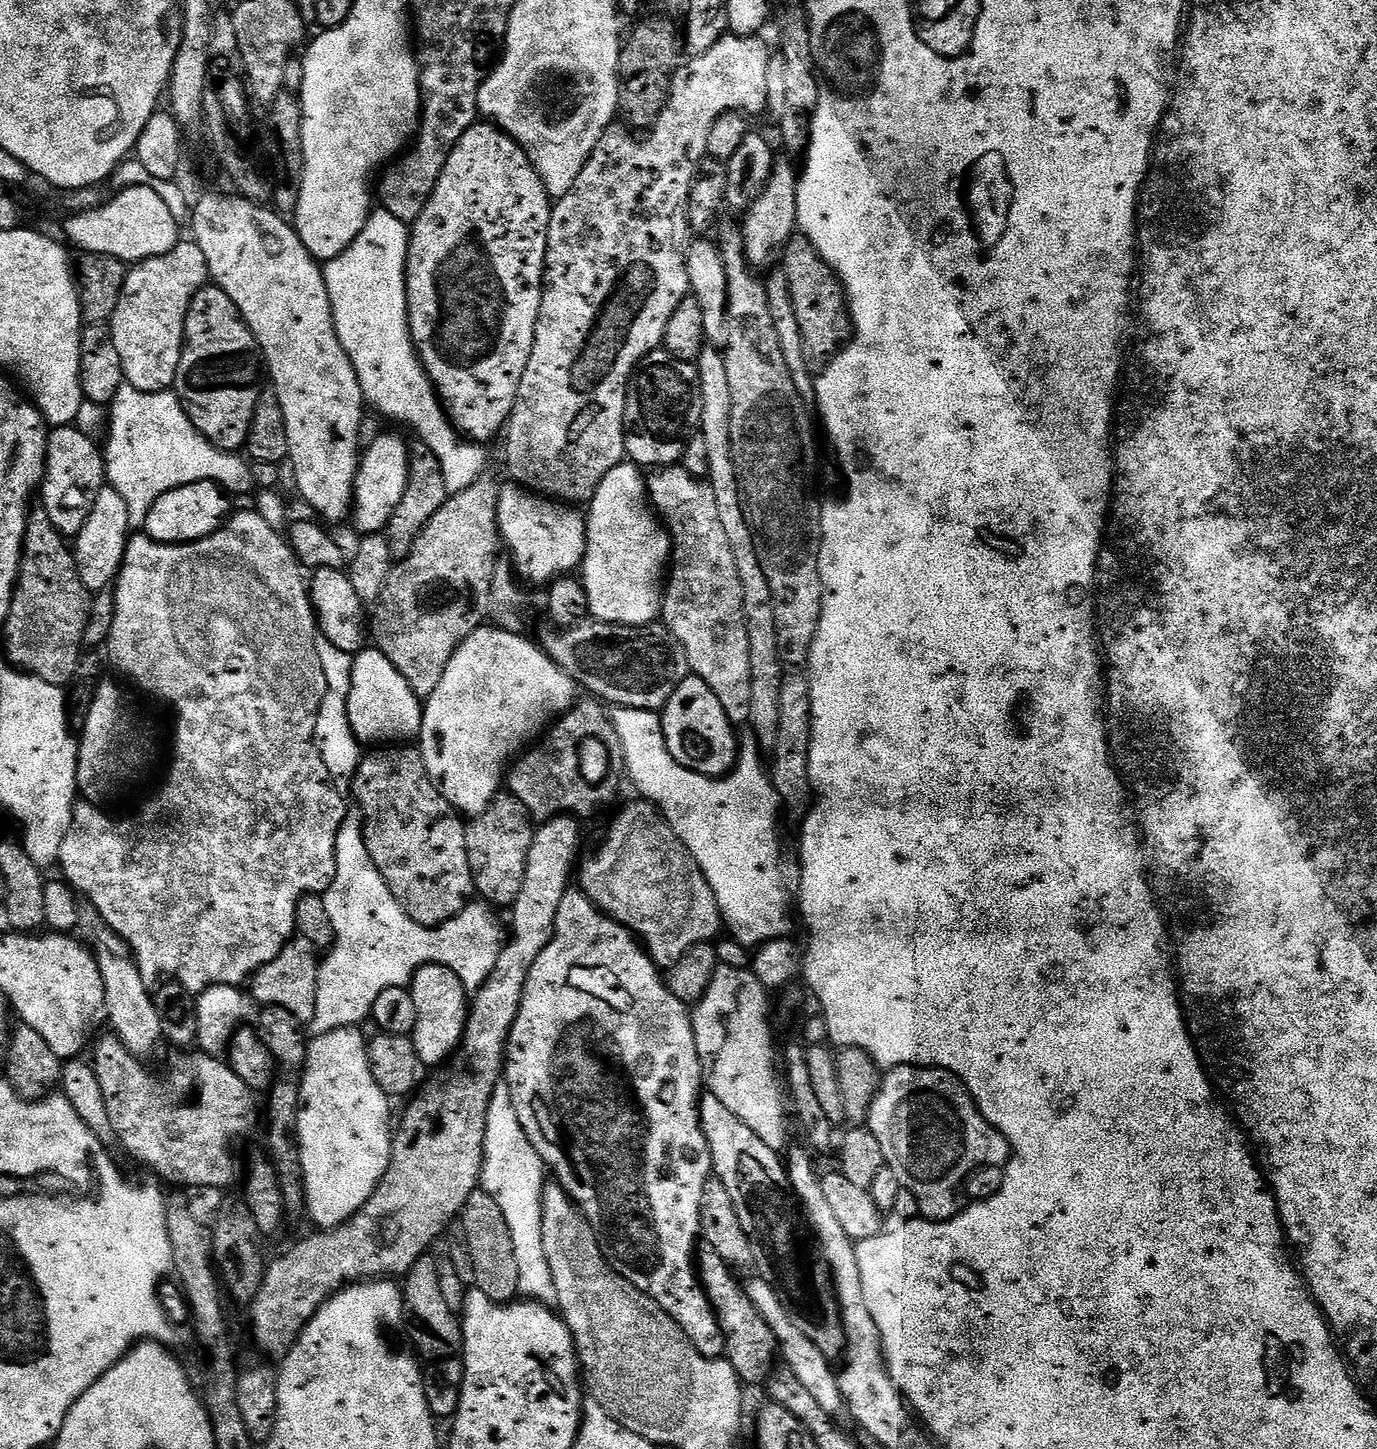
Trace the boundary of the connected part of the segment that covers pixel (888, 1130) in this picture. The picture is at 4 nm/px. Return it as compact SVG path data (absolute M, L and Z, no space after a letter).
M904 1064L901 1068L885 1071L868 1110L866 1127L882 1146L884 1167L894 1170L900 1187L914 1194L920 1216L925 1220L939 1222L955 1216L962 1208L960 1187L963 1186L964 1179L976 1167L1003 1169L1012 1155L1008 1139L980 1113L962 1081L940 1068L918 1068Z

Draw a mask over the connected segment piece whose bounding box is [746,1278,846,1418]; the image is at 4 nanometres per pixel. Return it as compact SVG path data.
M763 1278L755 1279L746 1284L749 1300L765 1320L766 1326L773 1332L779 1355L781 1357L784 1355L784 1360L788 1363L785 1364L787 1371L792 1372L794 1378L798 1378L798 1382L802 1382L802 1386L806 1386L806 1390L810 1390L810 1398L815 1398L818 1406L822 1406L822 1410L826 1410L826 1414L830 1414L833 1418L839 1417L839 1412L843 1413L846 1405L833 1361L829 1360L826 1354L822 1354L822 1350L818 1350L818 1346L814 1346L814 1342L810 1338L806 1338L806 1334L802 1334L802 1330L798 1330L789 1305L784 1305L787 1303L776 1293L776 1289L771 1284L767 1284Z

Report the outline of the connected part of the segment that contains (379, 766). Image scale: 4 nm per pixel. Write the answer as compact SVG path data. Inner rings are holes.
M380 746L361 759L350 781L352 796L360 807L364 845L398 906L423 928L436 928L455 920L473 899L470 858L466 854L465 821L461 813L436 789L419 751L412 746Z

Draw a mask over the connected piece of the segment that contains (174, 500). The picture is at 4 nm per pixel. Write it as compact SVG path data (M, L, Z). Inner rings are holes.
M209 480L178 486L162 494L162 498L158 498L154 506L150 506L150 514L146 514L143 531L150 539L164 544L193 543L204 539L218 531L228 520L228 500L230 501L229 493Z

